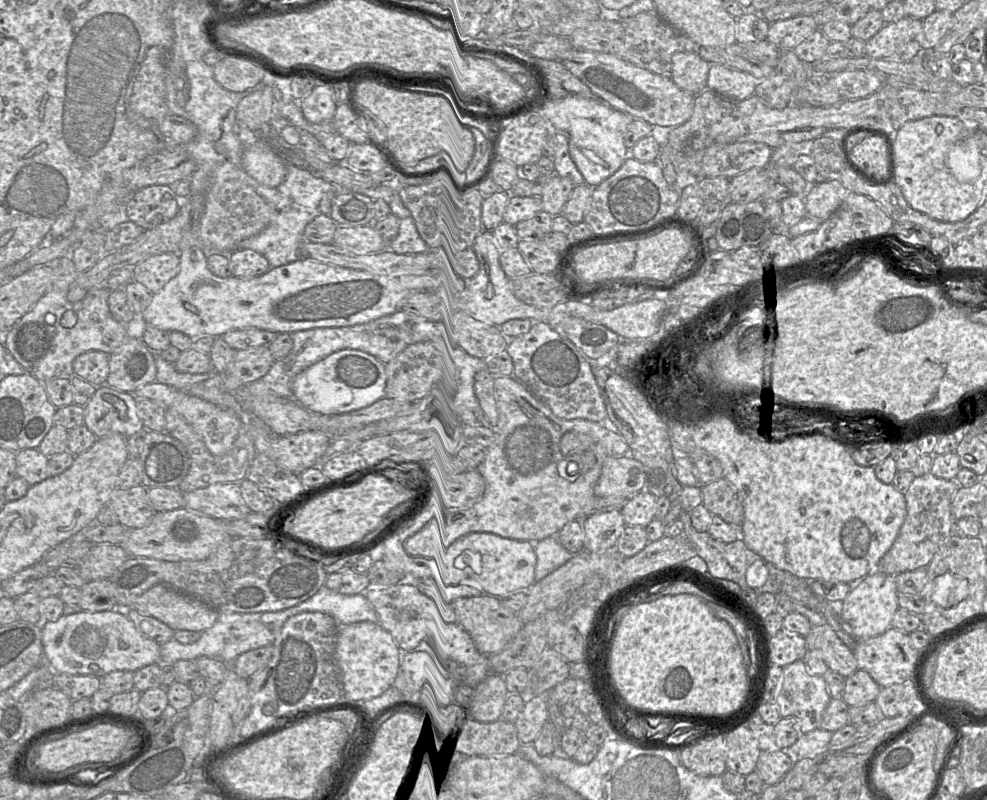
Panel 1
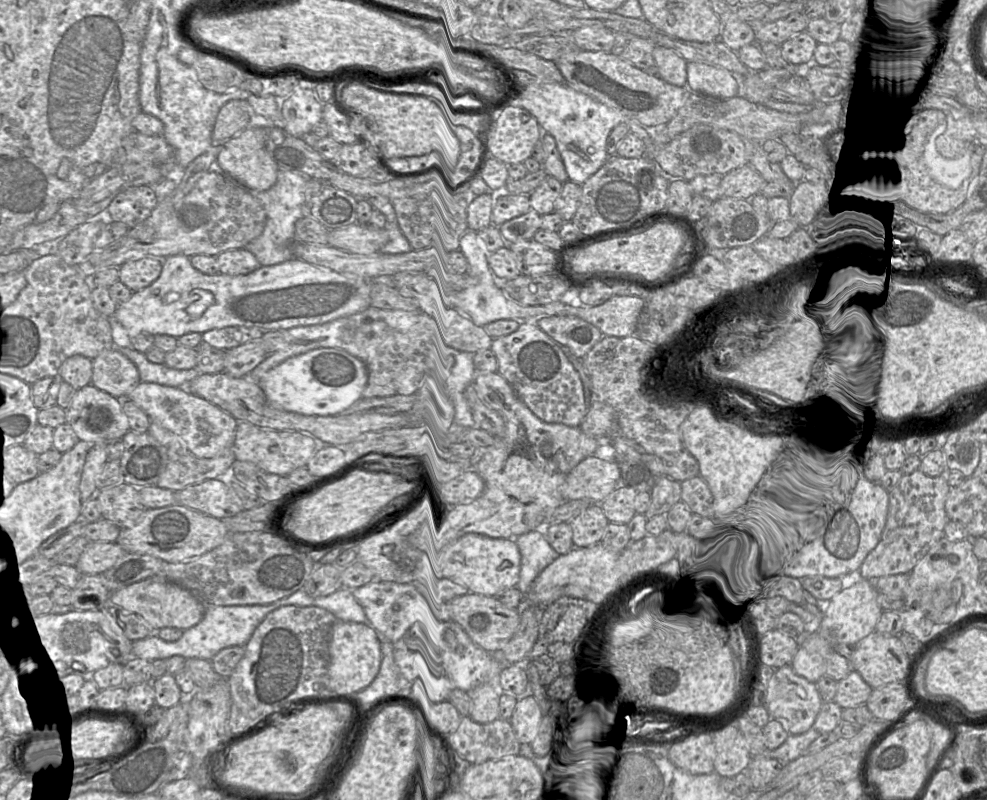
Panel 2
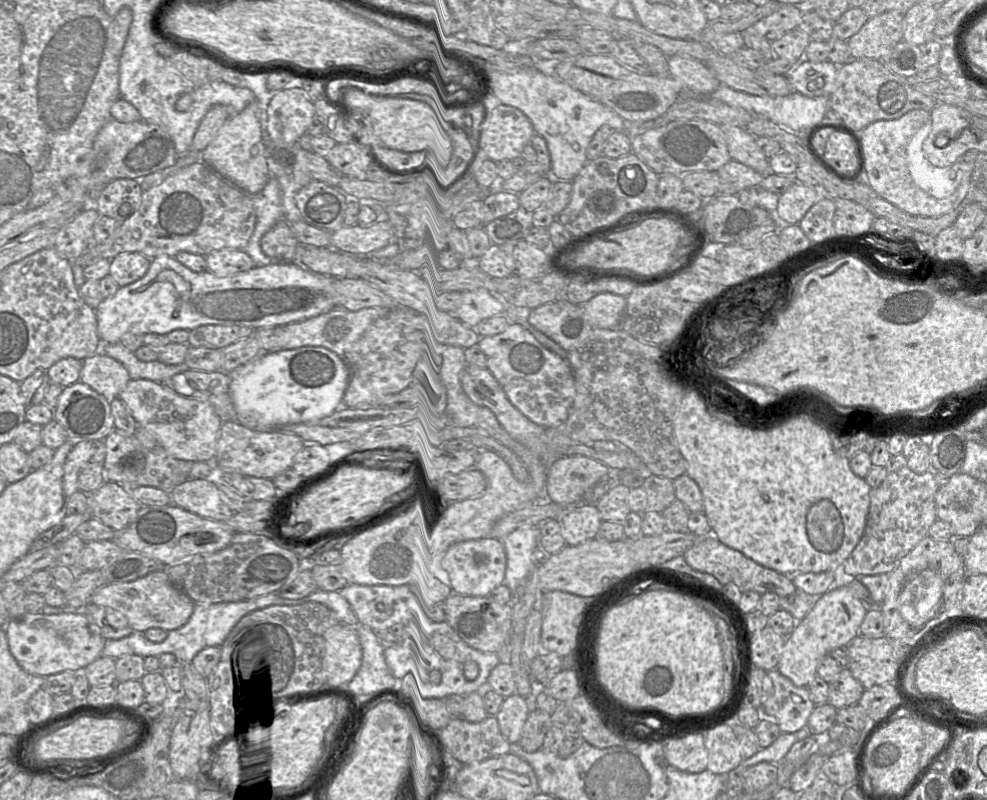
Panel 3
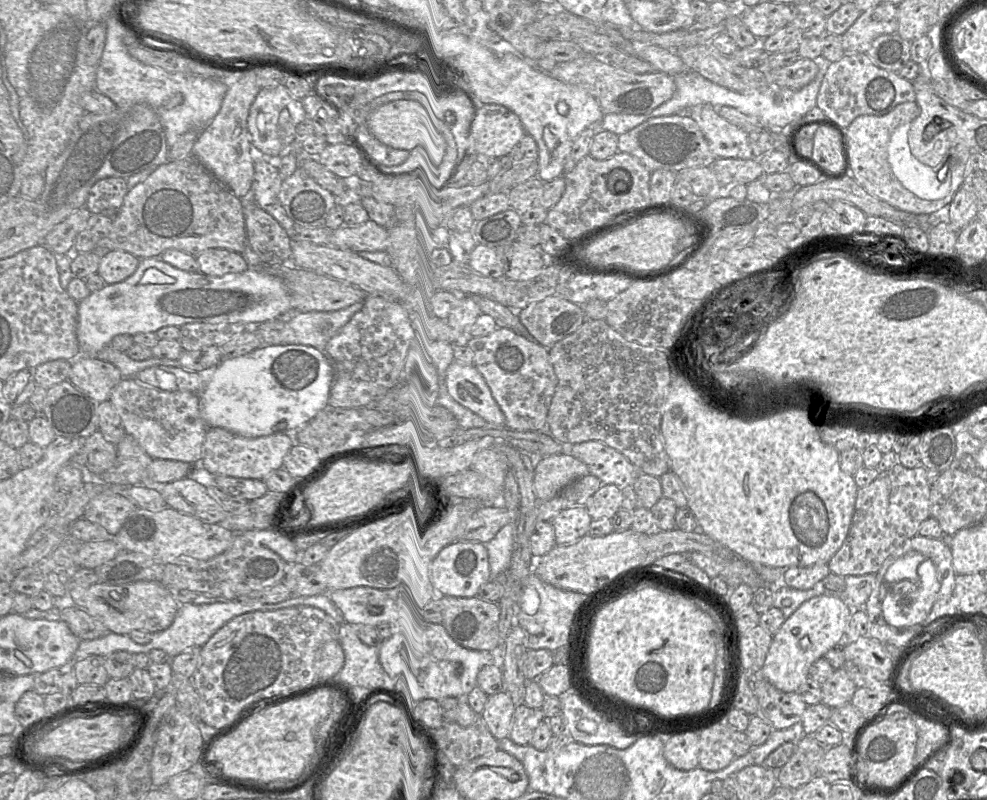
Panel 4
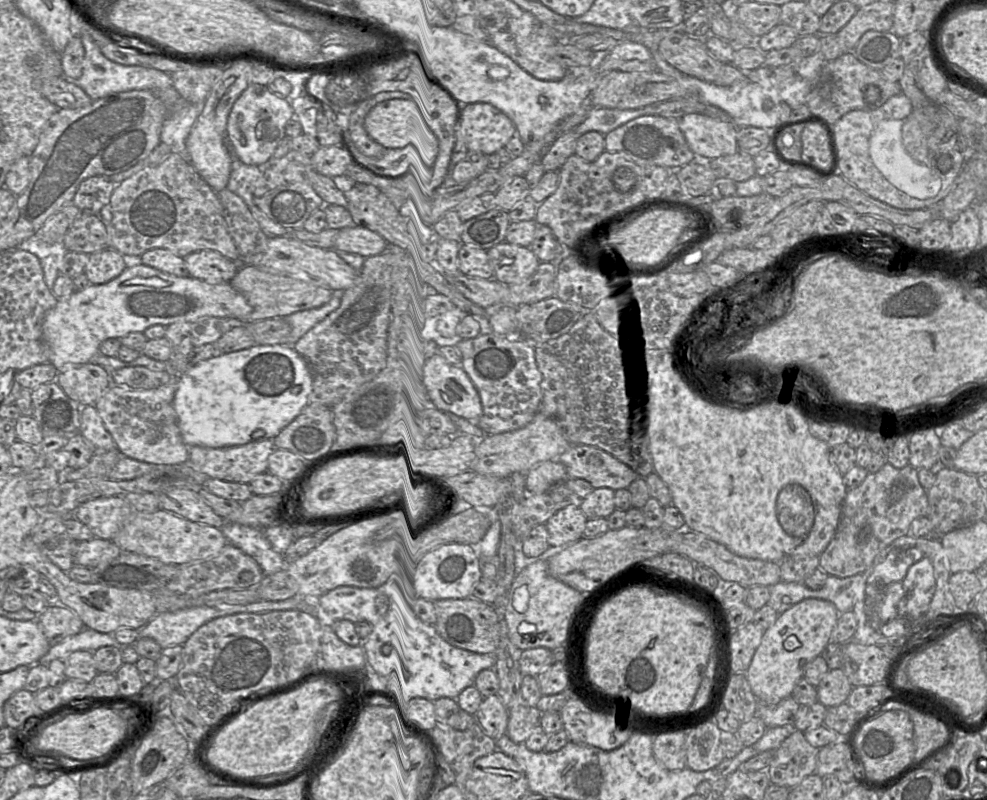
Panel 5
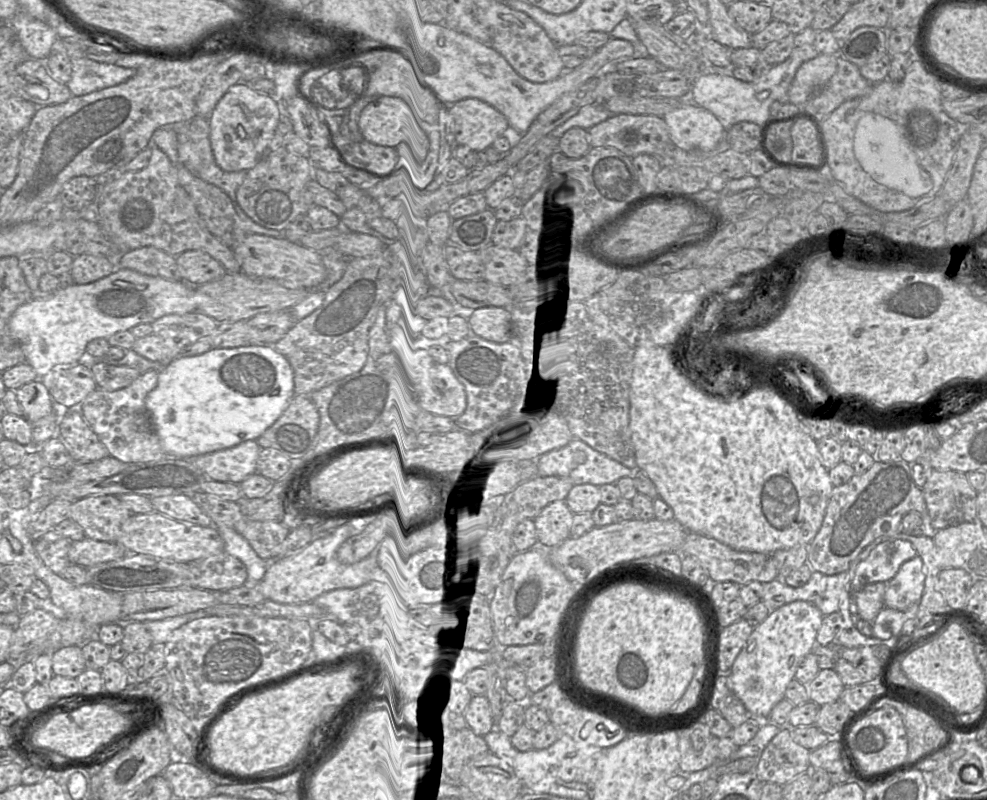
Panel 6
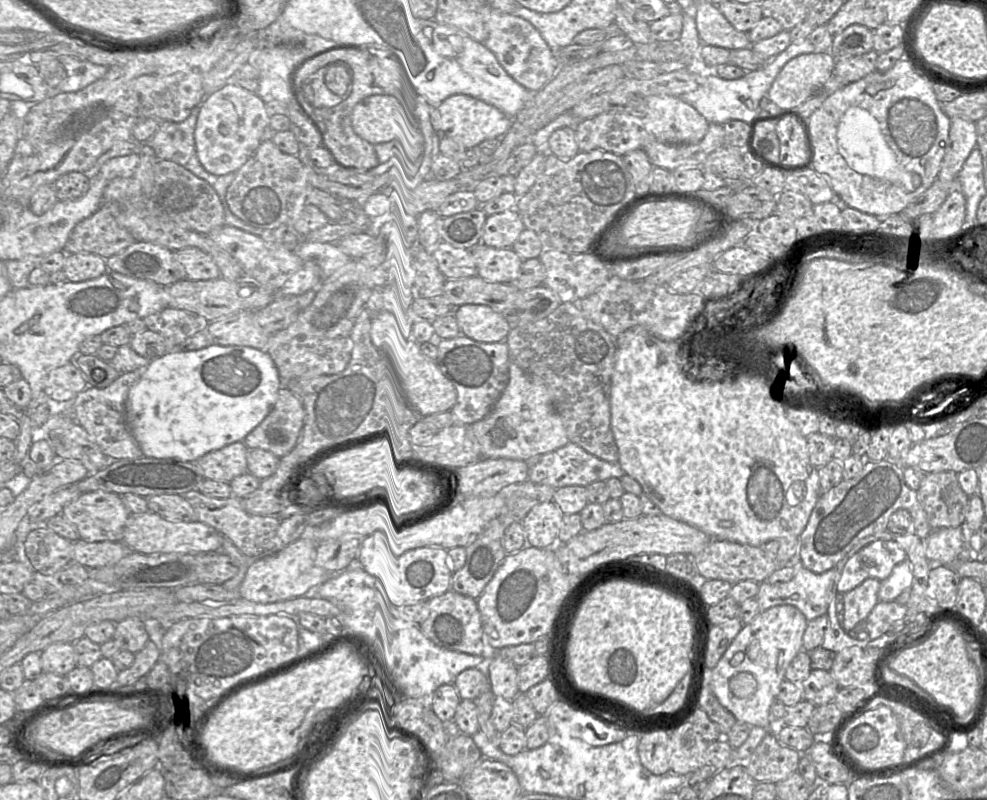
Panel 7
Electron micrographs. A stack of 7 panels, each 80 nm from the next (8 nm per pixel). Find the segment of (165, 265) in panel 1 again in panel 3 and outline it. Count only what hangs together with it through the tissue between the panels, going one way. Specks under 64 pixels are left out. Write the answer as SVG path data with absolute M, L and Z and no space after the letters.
M121 253L110 261L109 276L120 287L132 284L146 275L150 262L150 258L139 253Z

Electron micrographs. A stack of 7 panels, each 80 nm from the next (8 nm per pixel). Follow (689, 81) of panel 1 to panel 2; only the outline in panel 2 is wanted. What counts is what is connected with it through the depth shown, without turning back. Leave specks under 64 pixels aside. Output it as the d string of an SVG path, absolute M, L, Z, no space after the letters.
M656 46L653 58L657 67L657 75L664 81L684 87L687 85L688 62L674 50Z

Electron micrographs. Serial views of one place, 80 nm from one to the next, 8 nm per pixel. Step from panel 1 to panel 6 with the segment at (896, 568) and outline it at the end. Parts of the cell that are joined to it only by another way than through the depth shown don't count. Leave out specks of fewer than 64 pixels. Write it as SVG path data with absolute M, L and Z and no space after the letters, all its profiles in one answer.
M902 460L875 462L866 472L854 474L846 484L833 488L821 528L806 545L806 564L813 572L835 575L848 571L852 562L873 542L900 533L901 520L909 512L917 512L922 517L922 535L932 534L922 489L911 479L910 465Z

